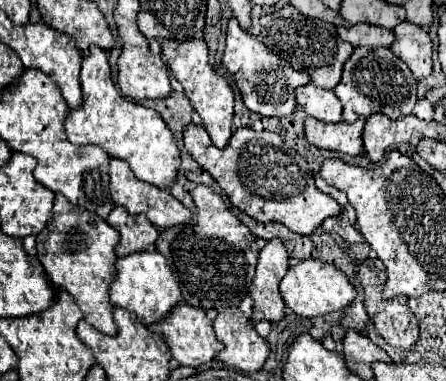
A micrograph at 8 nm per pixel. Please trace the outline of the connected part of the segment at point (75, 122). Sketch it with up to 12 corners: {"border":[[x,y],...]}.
{"border":[[106,53],[82,61],[64,125],[134,175],[172,187],[180,149],[154,109],[116,91]]}

